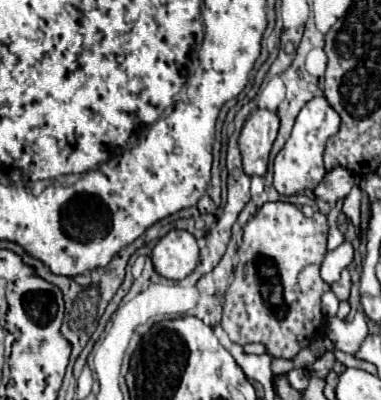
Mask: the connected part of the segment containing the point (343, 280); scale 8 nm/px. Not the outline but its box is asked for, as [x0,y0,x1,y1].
[331,270,351,300]

